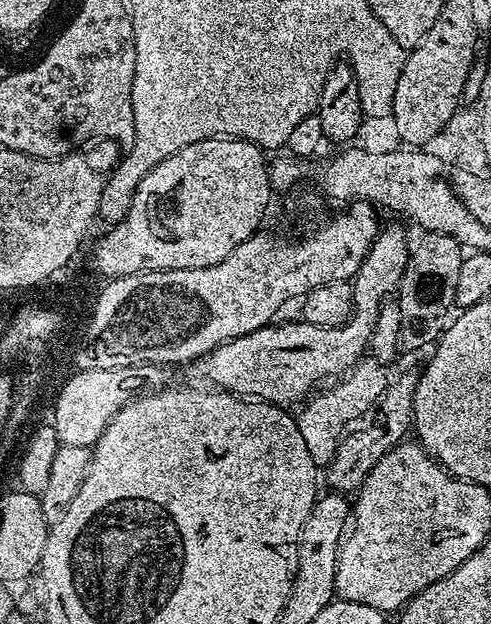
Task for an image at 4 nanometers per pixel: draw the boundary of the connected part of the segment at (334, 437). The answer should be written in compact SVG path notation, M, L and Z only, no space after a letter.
M372 358L366 359L364 364L365 376L351 374L340 382L334 383L332 385L334 388L330 392L325 392L322 396L316 395L305 406L307 408L301 416L296 417L299 430L303 434L303 443L307 445L307 451L311 454L313 461L317 463L318 469L325 470L329 466L332 459L335 458L336 448L341 444L342 437L352 429L349 427L360 416L367 415L372 408L374 411L380 405L381 397L386 392L386 369Z

